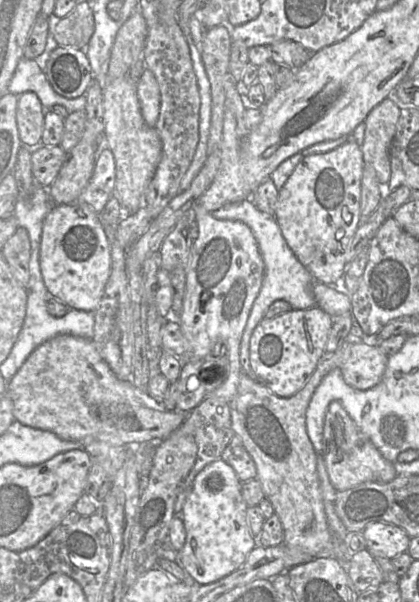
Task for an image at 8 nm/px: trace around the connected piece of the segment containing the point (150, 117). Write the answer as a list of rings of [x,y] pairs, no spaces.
[[[148,68],[137,82],[137,95],[145,123],[154,128],[160,113],[160,90],[153,72]]]

